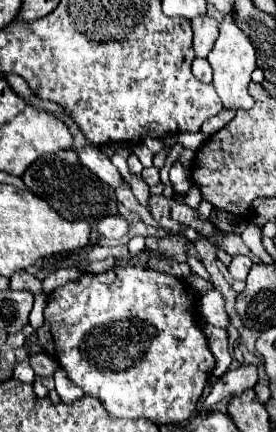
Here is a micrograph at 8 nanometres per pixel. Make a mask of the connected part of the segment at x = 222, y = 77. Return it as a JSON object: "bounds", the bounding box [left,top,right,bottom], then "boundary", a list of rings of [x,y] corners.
{"bounds":[208,16,256,110],"boundary":[[[228,16],[220,22],[220,36],[216,38],[214,48],[208,54],[208,62],[214,68],[212,84],[214,84],[220,100],[224,102],[224,108],[230,108],[230,110],[238,110],[238,108],[248,110],[248,108],[252,108],[254,100],[248,94],[248,84],[250,84],[250,74],[256,68],[256,50],[250,44],[248,36]]]}

